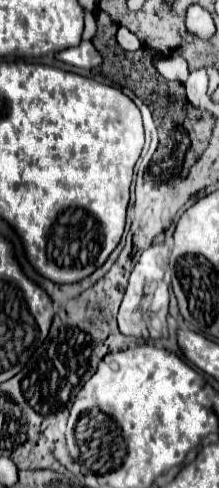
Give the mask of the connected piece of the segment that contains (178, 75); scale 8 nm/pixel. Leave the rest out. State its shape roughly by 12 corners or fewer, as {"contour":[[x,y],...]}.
{"contour":[[182,57],[154,59],[154,65],[168,81],[184,83],[188,77]]}

